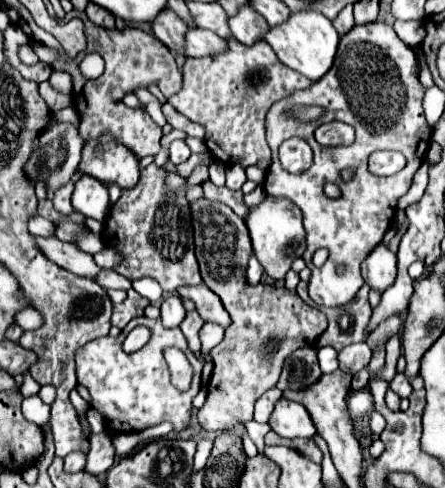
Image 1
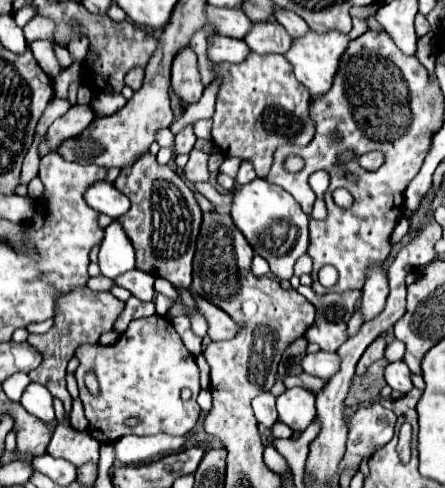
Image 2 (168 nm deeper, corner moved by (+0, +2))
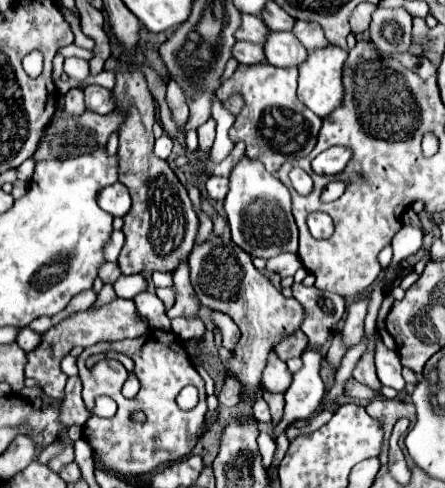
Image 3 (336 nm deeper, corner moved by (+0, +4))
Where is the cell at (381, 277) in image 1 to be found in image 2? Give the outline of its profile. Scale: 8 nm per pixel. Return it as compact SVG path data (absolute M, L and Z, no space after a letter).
M374 265L368 271L368 279L366 279L366 285L364 285L362 297L360 297L360 311L362 311L364 323L382 313L384 303L386 303L386 295L388 295L386 271L382 269L382 265Z

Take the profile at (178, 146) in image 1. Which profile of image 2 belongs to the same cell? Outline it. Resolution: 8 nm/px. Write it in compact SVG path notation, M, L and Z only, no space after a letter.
M186 125L186 127L176 135L176 151L178 151L178 155L190 153L192 147L194 147L194 143L196 143L196 135L194 135L194 131L192 131L192 125Z

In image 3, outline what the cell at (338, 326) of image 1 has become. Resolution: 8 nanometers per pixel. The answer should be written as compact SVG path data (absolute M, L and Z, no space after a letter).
M294 283L292 291L306 309L306 319L300 329L308 337L310 347L322 347L328 341L332 327L342 319L346 299L336 293L306 287L302 283Z

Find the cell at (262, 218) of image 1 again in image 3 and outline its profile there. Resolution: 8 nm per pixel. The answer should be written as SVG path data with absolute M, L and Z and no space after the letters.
M244 157L232 169L224 211L232 231L232 241L252 257L272 259L280 253L298 253L298 227L292 215L290 191L280 185L280 181L268 173L260 161Z

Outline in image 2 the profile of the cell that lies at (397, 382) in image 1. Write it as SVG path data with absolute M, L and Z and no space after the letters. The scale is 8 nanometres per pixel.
M404 361L388 363L386 369L384 369L384 379L392 389L400 391L402 395L406 395L414 387L412 381L410 381L410 369L408 369L408 365Z

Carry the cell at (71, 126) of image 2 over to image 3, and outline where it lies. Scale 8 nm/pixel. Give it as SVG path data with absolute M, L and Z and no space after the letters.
M70 89L64 97L66 105L64 105L64 115L68 117L80 117L84 111L86 111L86 105L84 105L84 95L80 89Z

